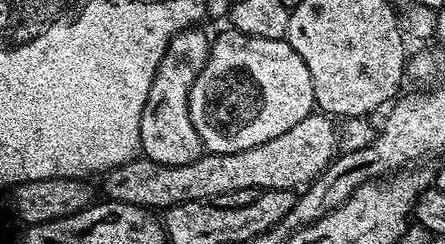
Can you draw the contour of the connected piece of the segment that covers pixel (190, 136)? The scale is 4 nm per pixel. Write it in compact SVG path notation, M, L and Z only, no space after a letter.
M200 28L182 30L169 40L168 50L162 56L160 67L156 70L156 75L152 81L152 87L142 112L140 149L143 157L154 160L158 164L181 166L182 164L194 164L194 160L198 160L200 155L205 153L202 140L198 136L198 132L194 132L194 124L188 115L188 87L194 84L197 72L206 64L209 45L209 35L204 35Z

